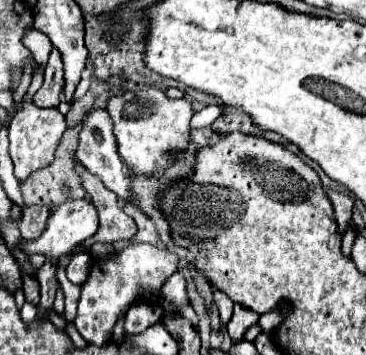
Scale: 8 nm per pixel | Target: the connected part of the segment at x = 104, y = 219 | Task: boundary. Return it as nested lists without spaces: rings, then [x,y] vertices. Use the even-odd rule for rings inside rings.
[[[77,160],[75,170],[81,178],[81,184],[85,188],[85,192],[91,196],[93,206],[99,212],[99,230],[97,234],[81,243],[81,248],[89,249],[96,242],[109,242],[113,244],[113,240],[121,240],[121,238],[131,238],[135,234],[135,222],[131,216],[127,216],[123,212],[123,206],[119,202],[119,198],[105,188],[105,184],[101,180],[97,180],[97,176],[89,174],[81,162]]]

